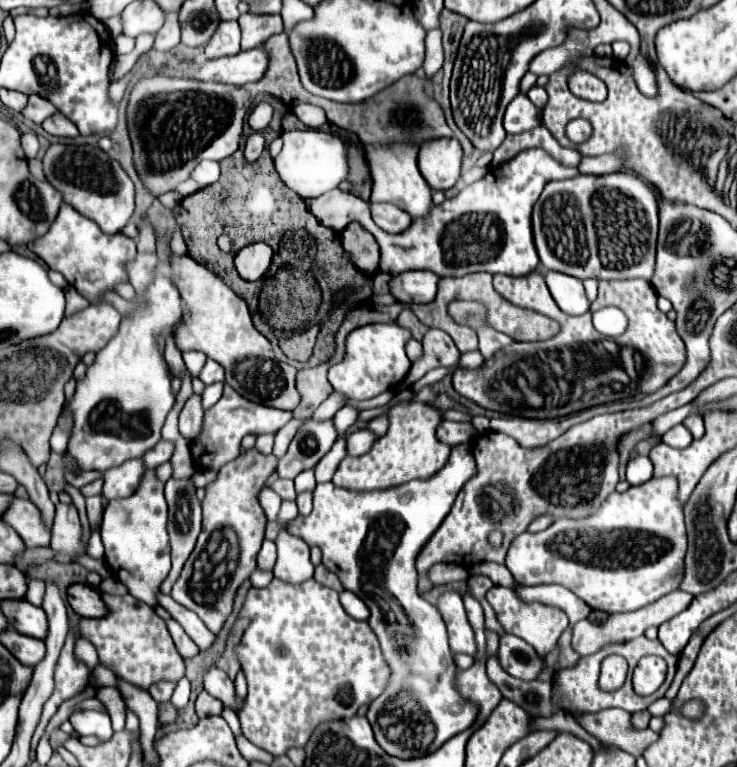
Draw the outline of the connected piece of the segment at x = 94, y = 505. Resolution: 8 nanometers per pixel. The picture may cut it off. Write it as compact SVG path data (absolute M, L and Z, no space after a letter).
M96 495L96 497L88 497L86 499L86 511L88 511L88 521L90 521L90 533L102 523L102 497Z

